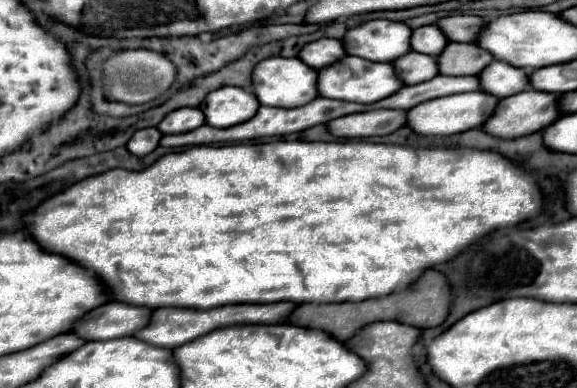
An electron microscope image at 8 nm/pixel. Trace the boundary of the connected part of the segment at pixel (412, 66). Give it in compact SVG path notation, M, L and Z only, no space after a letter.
M410 51L392 63L398 79L404 85L418 85L424 81L430 81L438 75L438 65L430 55L422 55L416 51Z

